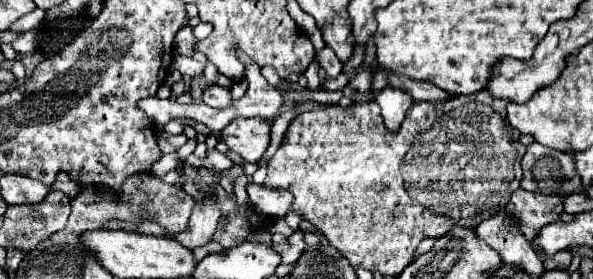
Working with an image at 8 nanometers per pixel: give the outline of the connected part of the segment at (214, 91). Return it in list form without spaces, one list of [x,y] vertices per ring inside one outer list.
[[[212,84],[204,90],[204,102],[216,110],[222,110],[222,108],[228,108],[232,104],[232,94],[228,88]]]

